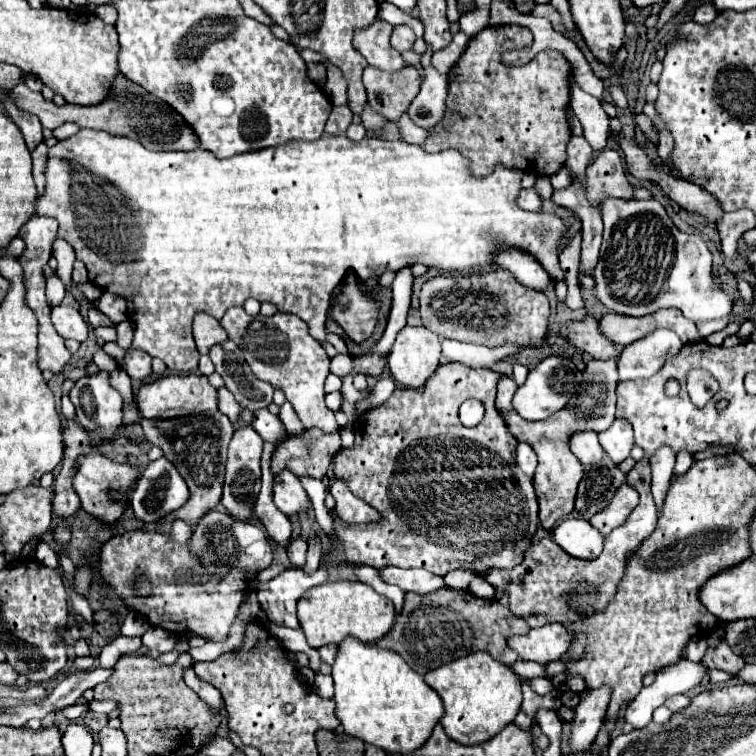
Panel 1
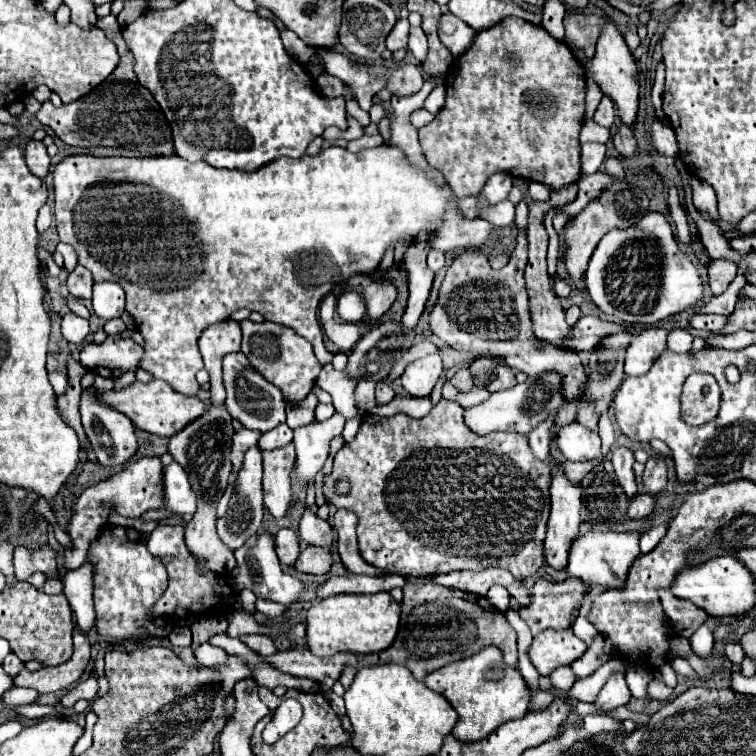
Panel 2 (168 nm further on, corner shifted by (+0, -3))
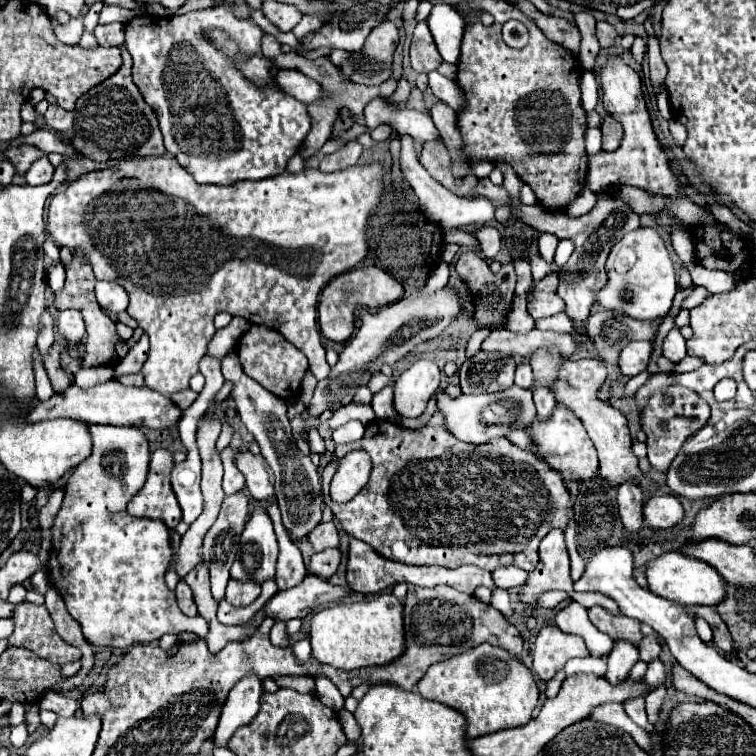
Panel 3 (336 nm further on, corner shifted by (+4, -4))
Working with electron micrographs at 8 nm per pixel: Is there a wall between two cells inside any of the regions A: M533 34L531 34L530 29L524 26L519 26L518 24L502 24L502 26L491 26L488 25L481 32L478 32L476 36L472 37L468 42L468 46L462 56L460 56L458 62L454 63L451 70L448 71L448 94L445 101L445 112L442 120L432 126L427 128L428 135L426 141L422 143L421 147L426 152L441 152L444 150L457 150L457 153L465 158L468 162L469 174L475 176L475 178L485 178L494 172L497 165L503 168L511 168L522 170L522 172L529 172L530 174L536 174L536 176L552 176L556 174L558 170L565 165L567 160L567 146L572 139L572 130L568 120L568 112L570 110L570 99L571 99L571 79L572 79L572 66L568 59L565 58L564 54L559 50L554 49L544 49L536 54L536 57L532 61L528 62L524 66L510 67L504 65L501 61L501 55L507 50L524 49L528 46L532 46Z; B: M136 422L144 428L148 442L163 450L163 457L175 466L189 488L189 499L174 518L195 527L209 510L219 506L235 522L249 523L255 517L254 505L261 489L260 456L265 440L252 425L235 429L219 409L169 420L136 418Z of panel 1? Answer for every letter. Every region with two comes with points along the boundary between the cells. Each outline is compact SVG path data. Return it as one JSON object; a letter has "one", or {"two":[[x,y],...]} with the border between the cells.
{"A":"one","B":{"two":[[235,429],[228,444],[224,481],[219,500],[220,505]]}}

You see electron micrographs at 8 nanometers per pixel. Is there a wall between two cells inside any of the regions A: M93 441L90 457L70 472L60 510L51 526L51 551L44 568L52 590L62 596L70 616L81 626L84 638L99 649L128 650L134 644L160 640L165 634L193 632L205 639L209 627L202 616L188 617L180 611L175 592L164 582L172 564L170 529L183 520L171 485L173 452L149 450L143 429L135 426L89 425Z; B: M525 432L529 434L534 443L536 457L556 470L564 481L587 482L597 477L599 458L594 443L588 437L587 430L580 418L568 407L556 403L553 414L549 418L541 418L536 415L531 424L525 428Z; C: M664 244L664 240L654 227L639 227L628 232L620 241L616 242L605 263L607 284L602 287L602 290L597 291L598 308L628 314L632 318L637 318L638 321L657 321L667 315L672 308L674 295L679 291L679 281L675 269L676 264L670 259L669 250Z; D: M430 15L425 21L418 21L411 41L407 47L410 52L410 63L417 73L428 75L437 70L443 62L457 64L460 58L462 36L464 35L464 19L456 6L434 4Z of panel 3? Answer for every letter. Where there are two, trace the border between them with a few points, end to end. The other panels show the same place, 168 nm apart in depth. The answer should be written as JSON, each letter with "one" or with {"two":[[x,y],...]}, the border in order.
{"A":{"two":[[151,452],[145,481],[129,500],[126,508],[134,516],[161,519],[169,529]]},"B":"one","C":"one","D":{"two":[[425,20],[434,41],[443,61]]}}

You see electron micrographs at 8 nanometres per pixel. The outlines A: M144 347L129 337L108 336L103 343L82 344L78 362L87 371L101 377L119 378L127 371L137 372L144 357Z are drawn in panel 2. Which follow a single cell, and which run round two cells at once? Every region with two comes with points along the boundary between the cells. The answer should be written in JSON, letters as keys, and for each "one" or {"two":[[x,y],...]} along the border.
{"A":"one"}

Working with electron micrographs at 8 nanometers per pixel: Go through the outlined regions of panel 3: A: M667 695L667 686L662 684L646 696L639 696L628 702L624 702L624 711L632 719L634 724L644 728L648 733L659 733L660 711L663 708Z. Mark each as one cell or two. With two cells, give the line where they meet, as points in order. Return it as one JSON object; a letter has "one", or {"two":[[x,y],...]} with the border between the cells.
{"A":{"two":[[646,696],[644,708],[647,720],[657,726]]}}

